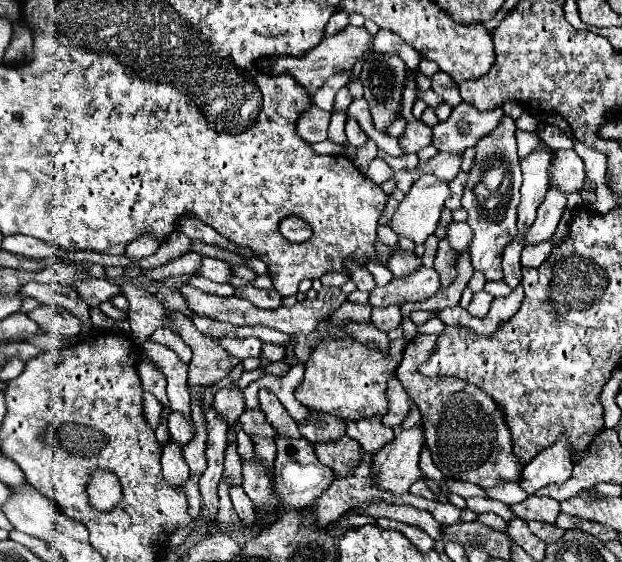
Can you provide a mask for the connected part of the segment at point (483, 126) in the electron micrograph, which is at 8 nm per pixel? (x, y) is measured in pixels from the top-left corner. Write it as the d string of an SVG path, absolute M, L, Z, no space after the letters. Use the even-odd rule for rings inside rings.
M460 102L458 106L454 106L452 114L448 120L444 122L438 122L434 126L434 138L432 138L432 144L440 150L440 152L464 152L466 148L474 146L482 136L488 136L502 120L502 108L494 108L494 110L478 110L474 108L472 104L466 104L466 102Z

